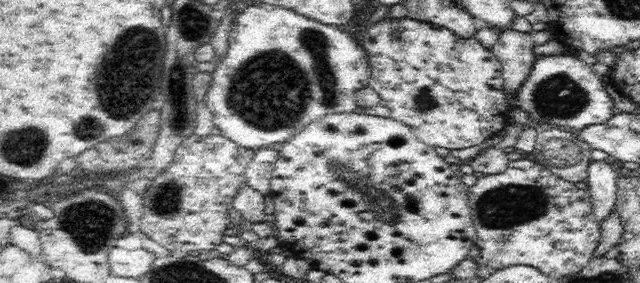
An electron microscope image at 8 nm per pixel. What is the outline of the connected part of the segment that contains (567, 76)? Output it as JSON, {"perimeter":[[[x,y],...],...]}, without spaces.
{"perimeter":[[[540,55],[534,67],[516,93],[518,106],[528,113],[530,121],[546,128],[584,129],[606,123],[613,115],[614,103],[606,92],[600,76],[576,55]]]}

